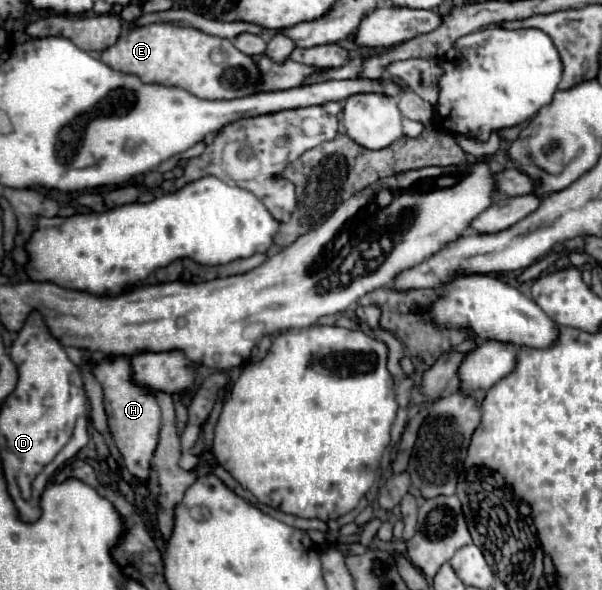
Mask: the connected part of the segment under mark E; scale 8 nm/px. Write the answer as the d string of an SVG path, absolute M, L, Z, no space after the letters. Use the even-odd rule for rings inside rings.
M154 23L154 25L146 25L146 27L136 27L130 29L126 35L122 35L112 47L108 47L106 51L102 51L102 61L108 67L114 67L114 71L122 71L128 75L138 75L144 83L158 83L158 85L166 85L166 87L182 87L186 91L190 91L194 97L200 99L240 99L240 97L248 97L258 93L258 83L262 79L262 73L256 65L256 61L238 51L230 39L218 39L214 35L206 35L198 29L192 27L174 27L170 23ZM222 47L228 53L226 63L216 65L210 59L210 51Z

